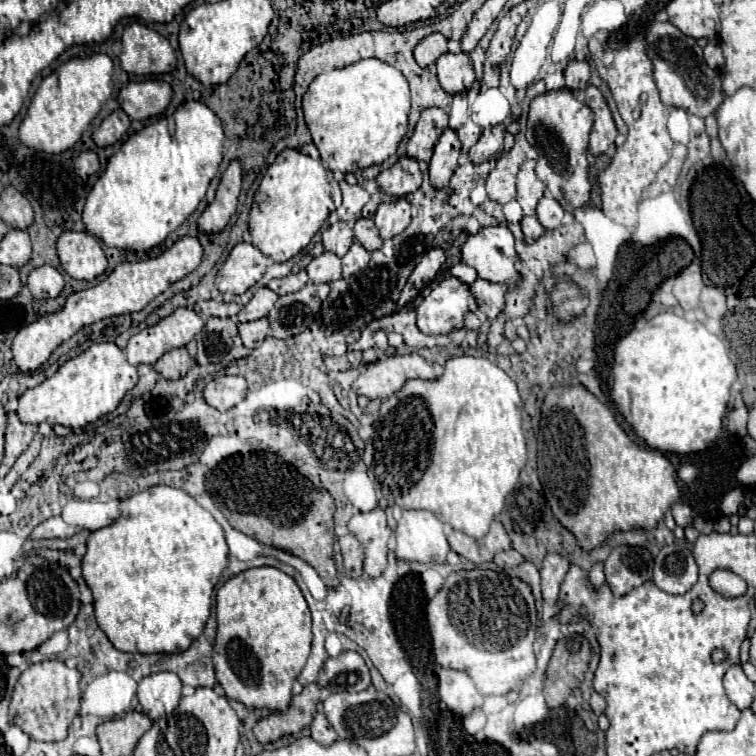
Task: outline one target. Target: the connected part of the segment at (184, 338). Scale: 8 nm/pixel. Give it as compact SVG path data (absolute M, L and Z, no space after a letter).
M177 308L171 316L159 320L155 326L141 330L139 334L131 336L125 354L129 364L155 364L165 352L173 348L185 346L193 340L205 322L193 308Z

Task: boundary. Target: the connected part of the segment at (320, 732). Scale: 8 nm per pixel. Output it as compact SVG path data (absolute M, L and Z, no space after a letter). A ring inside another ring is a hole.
M319 710L317 712L317 716L315 716L315 720L313 720L313 724L311 724L311 738L315 740L315 742L319 742L321 746L331 746L339 736L337 736L337 732L333 730L333 726L327 722L327 718L325 718L325 714Z

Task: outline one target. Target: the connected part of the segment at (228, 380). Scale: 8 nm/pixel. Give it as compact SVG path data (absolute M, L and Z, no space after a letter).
M221 376L205 386L205 400L209 406L225 412L247 396L247 382L243 376Z

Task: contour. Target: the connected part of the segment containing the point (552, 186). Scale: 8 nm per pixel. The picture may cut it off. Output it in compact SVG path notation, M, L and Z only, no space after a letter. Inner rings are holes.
M563 88L559 92L545 92L531 102L527 120L527 140L539 152L537 178L547 186L551 196L565 212L575 212L589 202L591 184L587 174L587 142L593 126L593 112L577 94Z

